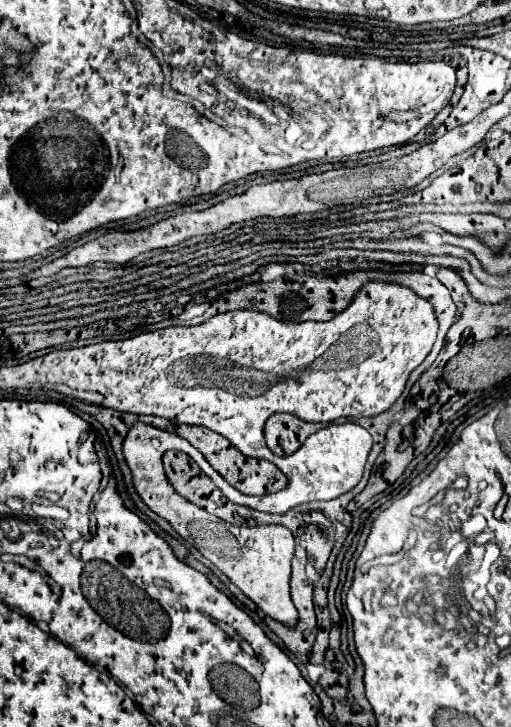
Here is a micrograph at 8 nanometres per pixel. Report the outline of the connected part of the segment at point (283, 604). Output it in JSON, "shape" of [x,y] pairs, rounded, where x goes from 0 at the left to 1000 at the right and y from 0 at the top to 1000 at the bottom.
{"shape":[[[243,616],[243,627],[247,627],[247,635],[258,646],[258,655],[262,655],[262,669],[266,669],[266,677],[278,682],[278,688],[317,713],[325,713],[341,729],[368,746],[376,746],[419,779],[427,779],[509,839],[517,839],[528,850],[552,856],[556,861],[568,861],[568,864],[579,864],[579,856],[583,856],[583,839],[579,834],[571,831],[571,823],[568,823],[568,770],[575,765],[575,735],[560,726],[560,724],[548,724],[548,721],[524,721],[524,724],[450,724],[446,718],[434,718],[431,713],[407,707],[403,702],[380,696],[376,691],[368,691],[364,685],[356,685],[352,680],[344,680],[344,674],[337,671],[333,660],[325,657],[321,652],[321,644],[317,644],[317,627],[313,624],[286,624],[282,619],[270,619],[270,616]]]}

